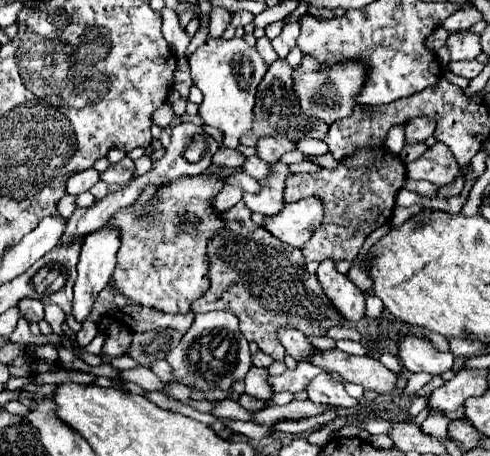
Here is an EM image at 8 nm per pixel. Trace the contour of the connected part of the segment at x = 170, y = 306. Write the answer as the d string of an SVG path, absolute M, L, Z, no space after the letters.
M185 176L159 192L161 204L157 204L155 220L135 214L125 208L109 220L109 226L121 228L121 248L117 254L117 268L113 272L113 284L127 298L153 306L161 312L179 314L209 290L207 278L207 242L223 226L223 220L211 208L211 198L221 190L225 176Z

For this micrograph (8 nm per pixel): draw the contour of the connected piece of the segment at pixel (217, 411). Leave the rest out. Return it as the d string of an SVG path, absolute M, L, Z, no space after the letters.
M229 398L217 402L215 408L211 410L211 414L217 416L217 418L233 418L233 420L251 420L251 416L253 416L251 412L247 412L245 408L241 408L239 402L229 400Z

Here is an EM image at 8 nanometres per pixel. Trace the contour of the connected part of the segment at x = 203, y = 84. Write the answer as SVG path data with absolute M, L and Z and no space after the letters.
M207 38L207 42L189 56L189 64L193 82L203 92L199 116L205 124L225 134L227 148L237 148L239 138L251 130L255 92L263 80L263 74L267 72L267 64L257 48L249 46L243 38Z

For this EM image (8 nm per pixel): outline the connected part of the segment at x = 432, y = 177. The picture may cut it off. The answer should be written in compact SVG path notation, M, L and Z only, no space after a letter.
M435 142L427 152L407 164L407 178L411 180L429 180L437 186L447 186L459 176L459 166L449 146Z

